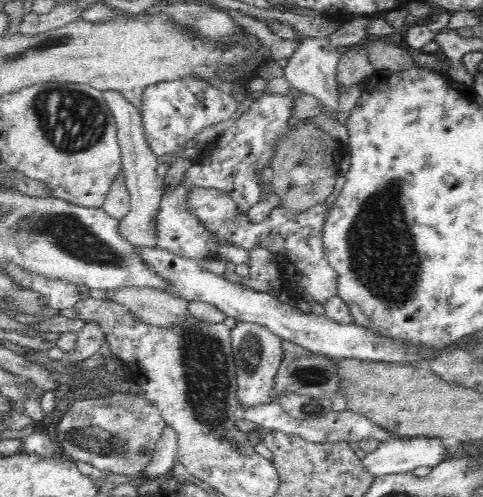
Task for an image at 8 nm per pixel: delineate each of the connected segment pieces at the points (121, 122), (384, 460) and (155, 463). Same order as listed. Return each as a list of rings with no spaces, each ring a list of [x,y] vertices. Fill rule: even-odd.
[[[115,90],[103,91],[104,98],[115,116],[117,124],[117,139],[121,148],[121,161],[125,185],[127,186],[130,200],[130,212],[120,220],[119,231],[134,246],[140,248],[159,248],[158,246],[158,212],[160,202],[165,193],[163,179],[156,174],[157,156],[148,144],[144,133],[143,120],[140,109],[130,104],[119,92]]]
[[[412,437],[379,443],[378,448],[362,458],[362,471],[372,477],[412,472],[416,468],[438,466],[446,460],[447,449],[440,438]]]
[[[168,426],[164,428],[160,440],[156,443],[155,452],[142,474],[148,480],[169,477],[177,463],[177,434]]]

